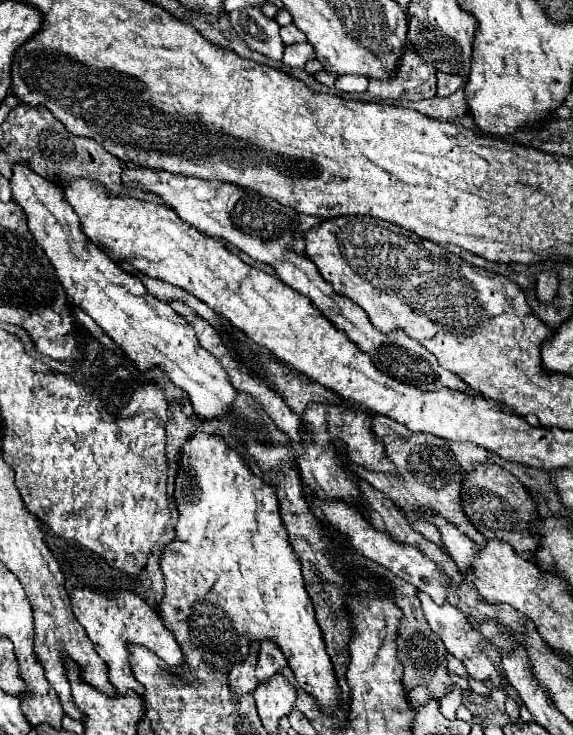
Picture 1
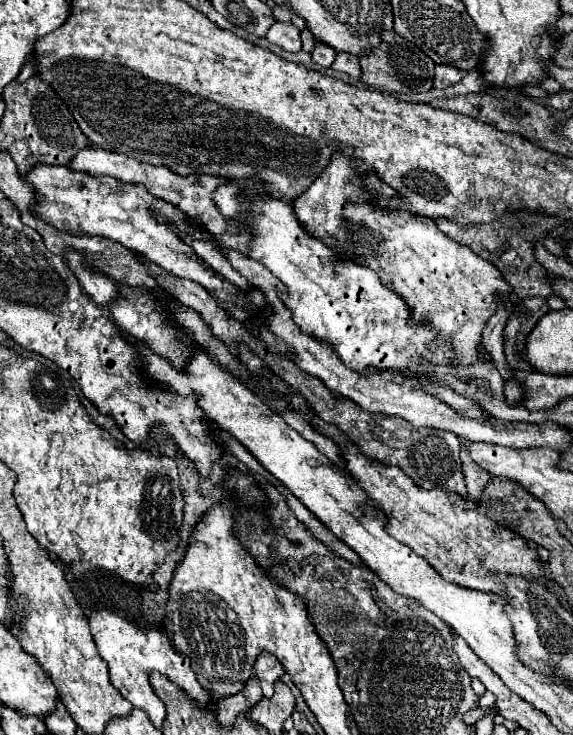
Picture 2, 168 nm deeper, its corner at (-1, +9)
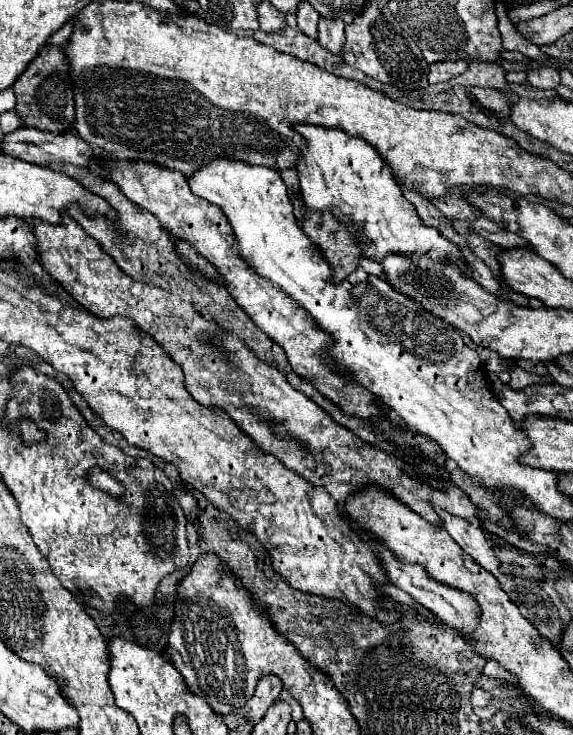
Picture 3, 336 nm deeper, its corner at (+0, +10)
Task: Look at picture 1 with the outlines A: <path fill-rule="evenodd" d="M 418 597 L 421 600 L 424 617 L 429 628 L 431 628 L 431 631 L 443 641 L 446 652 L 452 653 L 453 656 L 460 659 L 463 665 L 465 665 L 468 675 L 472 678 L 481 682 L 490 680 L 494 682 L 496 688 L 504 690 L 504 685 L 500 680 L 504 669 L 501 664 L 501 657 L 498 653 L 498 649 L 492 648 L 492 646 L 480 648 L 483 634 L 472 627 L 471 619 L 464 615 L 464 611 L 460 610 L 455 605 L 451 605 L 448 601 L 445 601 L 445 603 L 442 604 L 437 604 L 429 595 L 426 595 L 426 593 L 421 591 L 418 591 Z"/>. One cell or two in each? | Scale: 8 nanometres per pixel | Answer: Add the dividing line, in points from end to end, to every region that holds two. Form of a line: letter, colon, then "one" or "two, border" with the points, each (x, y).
A: one

